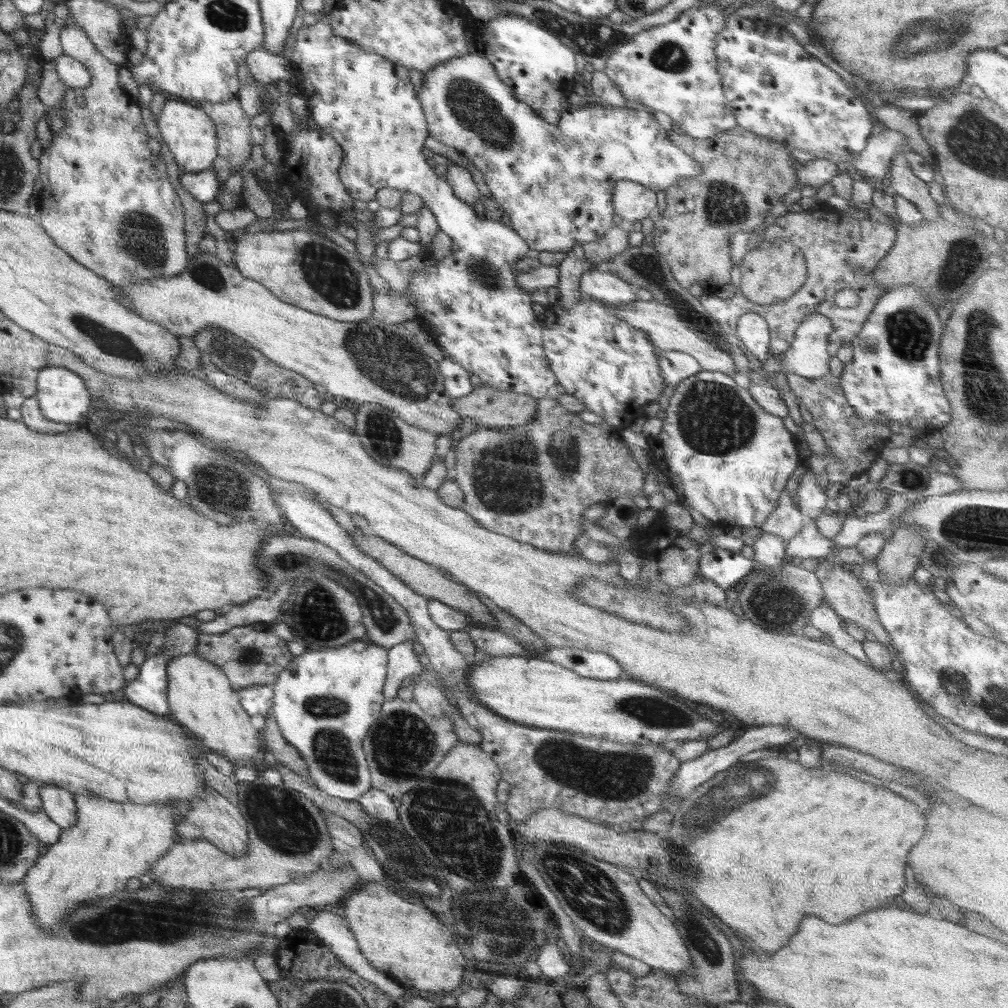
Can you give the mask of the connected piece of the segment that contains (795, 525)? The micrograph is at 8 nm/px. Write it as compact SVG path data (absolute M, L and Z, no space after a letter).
M784 488L778 507L759 526L764 533L778 535L784 541L784 544L800 532L806 520L799 512L795 499L788 496L788 493Z

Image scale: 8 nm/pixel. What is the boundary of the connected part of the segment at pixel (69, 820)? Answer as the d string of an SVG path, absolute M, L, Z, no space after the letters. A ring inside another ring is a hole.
M41 785L39 789L42 809L62 830L70 828L78 820L78 808L70 789L56 785Z

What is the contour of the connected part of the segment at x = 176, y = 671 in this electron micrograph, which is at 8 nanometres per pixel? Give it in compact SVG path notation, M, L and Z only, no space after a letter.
M190 652L172 657L167 662L167 703L169 712L174 714L176 722L180 724L197 741L218 752L222 757L234 763L250 764L260 770L260 760L266 756L267 749L263 749L264 742L260 731L250 723L250 715L242 708L237 691L229 683L228 677L210 661L204 660L197 652Z

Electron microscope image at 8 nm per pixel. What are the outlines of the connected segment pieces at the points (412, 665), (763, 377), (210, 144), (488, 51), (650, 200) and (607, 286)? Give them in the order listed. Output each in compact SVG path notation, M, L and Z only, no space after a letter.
M406 640L387 650L387 675L383 686L384 700L397 697L398 691L407 684L413 674L426 669L414 653L416 640Z
M816 312L806 317L795 330L795 337L790 348L779 355L770 354L768 360L749 372L752 384L768 382L768 379L775 377L778 373L793 373L806 379L826 378L830 374L830 354L826 351L827 338L832 332L833 326L826 321L825 316Z
M166 100L157 118L162 138L177 165L187 172L202 172L212 168L217 153L217 132L212 119L198 107L175 100Z
M500 16L490 22L480 22L488 32L476 32L474 42L484 44L484 58L494 66L498 78L507 84L513 95L535 110L546 122L556 124L560 120L563 108L564 82L570 82L576 74L576 53L562 44L557 36L546 32L544 28L526 21L522 16Z
M618 180L613 190L613 209L624 220L641 221L656 213L656 193L630 180Z
M589 269L579 280L579 289L585 296L593 297L608 305L635 301L636 288L611 272Z

